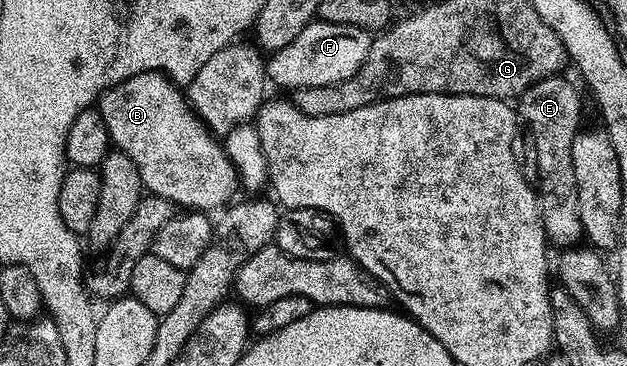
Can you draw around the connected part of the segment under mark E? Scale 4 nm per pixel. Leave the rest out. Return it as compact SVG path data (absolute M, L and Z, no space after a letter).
M553 76L551 78L544 78L540 82L536 82L531 86L525 94L521 94L518 99L518 118L521 123L528 125L528 134L532 137L532 150L536 153L536 174L540 177L540 186L538 182L538 201L540 204L540 219L544 225L544 232L549 243L557 242L557 247L567 248L573 244L579 243L582 238L582 231L580 228L580 217L578 216L578 188L574 180L574 164L572 163L572 145L574 144L574 136L581 129L580 123L580 94L561 76Z

